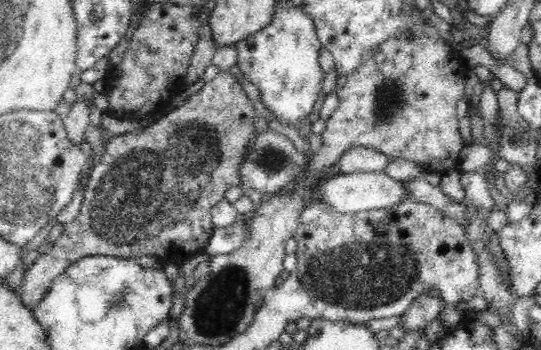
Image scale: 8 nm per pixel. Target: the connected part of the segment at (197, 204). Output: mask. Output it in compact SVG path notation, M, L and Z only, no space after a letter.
M219 72L219 74L212 80L205 82L205 85L197 92L188 98L188 101L181 106L171 110L169 113L157 119L157 121L151 121L146 127L139 131L133 131L132 133L125 133L113 137L107 147L104 147L104 151L99 158L99 161L95 163L88 177L86 188L84 189L84 200L82 201L80 212L78 216L63 227L62 234L59 239L56 239L52 245L52 249L42 253L31 265L26 268L23 284L21 285L22 291L19 291L19 298L23 300L23 304L31 310L40 303L40 301L46 296L51 284L61 273L64 273L70 265L73 265L76 261L79 261L81 257L87 257L89 255L103 255L111 257L121 258L139 258L142 255L149 257L156 257L161 263L181 265L185 263L190 257L193 257L199 252L205 251L205 247L208 244L208 239L214 230L212 224L212 207L221 201L225 195L225 191L230 187L239 186L241 183L241 163L245 161L245 153L249 149L249 144L252 140L258 137L257 127L253 125L255 123L255 117L257 117L257 111L253 108L251 100L247 96L247 93L243 90L241 83L236 77L229 72Z

